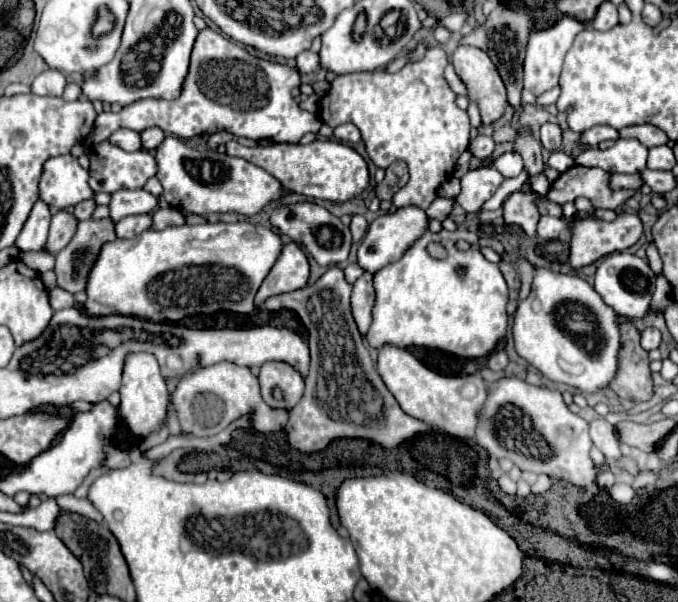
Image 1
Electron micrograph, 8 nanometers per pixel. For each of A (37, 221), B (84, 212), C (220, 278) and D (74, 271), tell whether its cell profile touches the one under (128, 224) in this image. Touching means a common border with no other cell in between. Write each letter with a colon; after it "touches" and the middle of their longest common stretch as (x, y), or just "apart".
A: apart
B: apart
C: touches (133, 237)
D: touches (114, 231)

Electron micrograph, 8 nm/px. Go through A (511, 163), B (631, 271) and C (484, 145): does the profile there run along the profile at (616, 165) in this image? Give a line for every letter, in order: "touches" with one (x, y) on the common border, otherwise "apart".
A: apart
B: apart
C: apart

